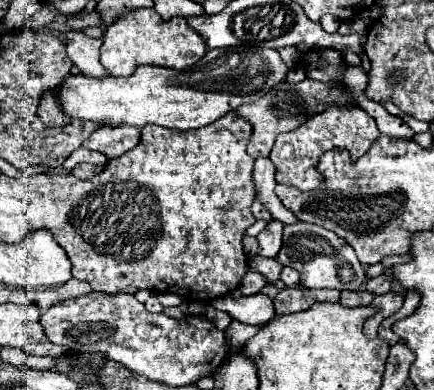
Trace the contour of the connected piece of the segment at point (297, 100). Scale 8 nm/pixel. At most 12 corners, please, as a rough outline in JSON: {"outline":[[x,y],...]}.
{"outline":[[282,83],[238,107],[252,125],[248,155],[268,157],[280,133],[342,101],[346,87]]}

